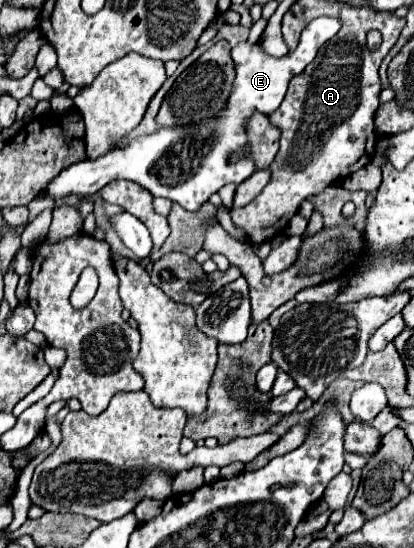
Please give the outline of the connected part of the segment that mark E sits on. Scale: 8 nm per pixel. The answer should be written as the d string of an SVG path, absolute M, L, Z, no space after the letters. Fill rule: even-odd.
M319 16L311 20L301 32L299 46L283 58L271 58L259 44L249 44L247 40L239 42L231 50L231 58L235 62L235 88L219 116L195 126L159 128L153 134L133 138L129 144L113 148L95 160L87 158L83 162L75 162L47 186L45 194L53 198L69 194L91 196L105 184L123 178L141 184L153 196L167 198L189 212L197 212L211 198L211 194L219 192L219 188L229 182L241 184L255 172L255 162L249 154L249 140L245 130L247 118L253 112L267 116L275 112L285 98L289 80L303 72L309 62L313 62L317 50L329 38L333 38L339 28L341 20L335 16Z

